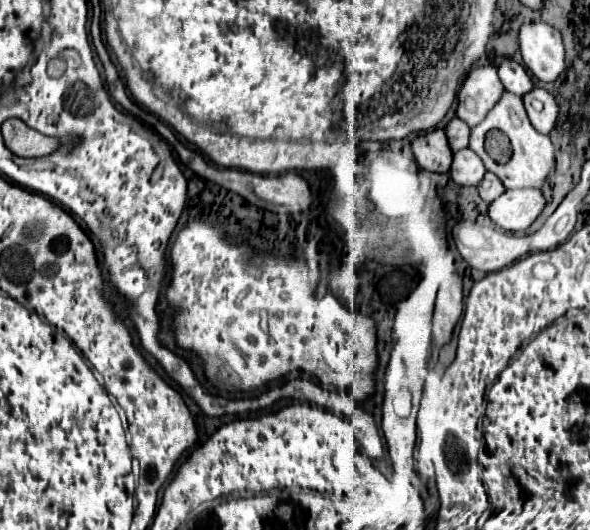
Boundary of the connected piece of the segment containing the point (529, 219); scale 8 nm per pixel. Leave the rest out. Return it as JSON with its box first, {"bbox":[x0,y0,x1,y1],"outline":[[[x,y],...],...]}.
{"bbox":[489,189,547,231],"outline":[[[511,189],[489,205],[489,217],[505,231],[525,231],[543,211],[547,199],[537,189]]]}

